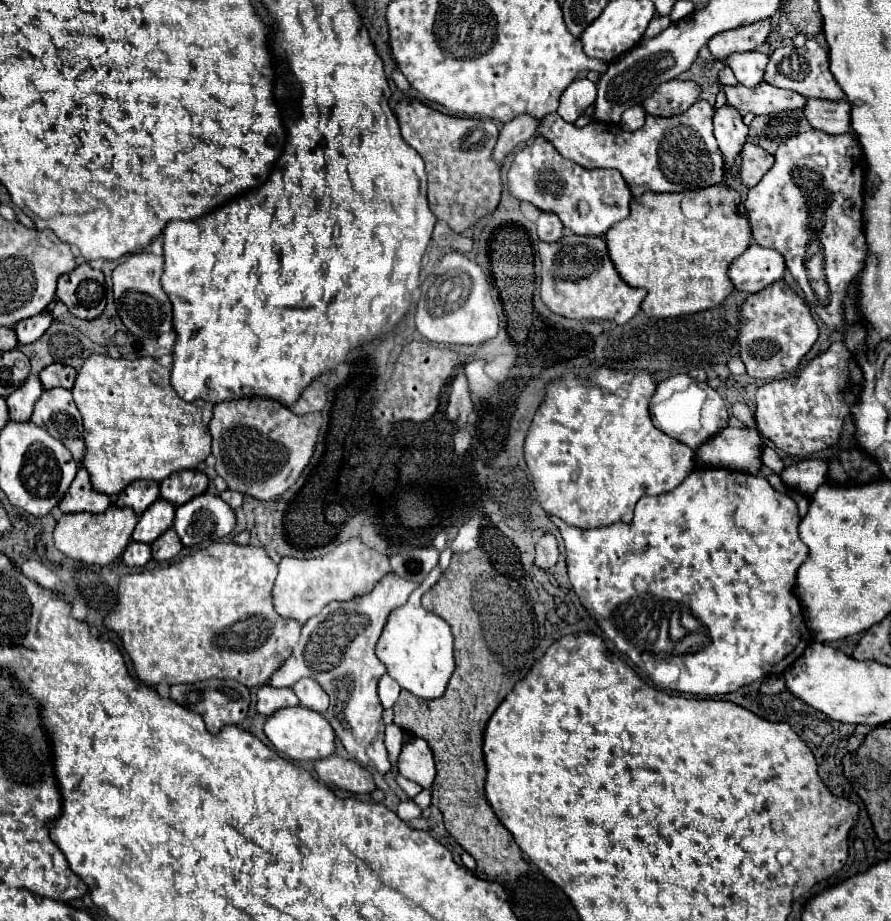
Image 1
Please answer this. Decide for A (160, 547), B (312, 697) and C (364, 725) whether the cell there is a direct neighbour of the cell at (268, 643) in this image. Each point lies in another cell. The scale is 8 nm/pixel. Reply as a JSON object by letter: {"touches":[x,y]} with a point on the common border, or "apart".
{"A":{"touches":[167,561]},"B":"apart","C":{"touches":[287,657]}}

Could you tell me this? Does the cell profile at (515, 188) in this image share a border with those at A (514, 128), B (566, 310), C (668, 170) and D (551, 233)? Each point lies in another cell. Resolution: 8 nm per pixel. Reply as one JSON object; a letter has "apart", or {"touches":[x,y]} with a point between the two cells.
{"A":{"touches":[524,144]},"B":{"touches":[582,235]},"C":{"touches":[586,167]},"D":{"touches":[557,216]}}

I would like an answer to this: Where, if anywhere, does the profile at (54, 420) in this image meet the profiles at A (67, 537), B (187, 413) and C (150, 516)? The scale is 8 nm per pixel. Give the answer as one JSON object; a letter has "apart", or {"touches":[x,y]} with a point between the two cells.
{"A":"apart","B":{"touches":[81,422]},"C":"apart"}

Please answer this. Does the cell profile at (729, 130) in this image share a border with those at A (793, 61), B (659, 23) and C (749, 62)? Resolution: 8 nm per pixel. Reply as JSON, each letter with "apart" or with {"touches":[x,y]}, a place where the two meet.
{"A":"apart","B":"apart","C":"apart"}

